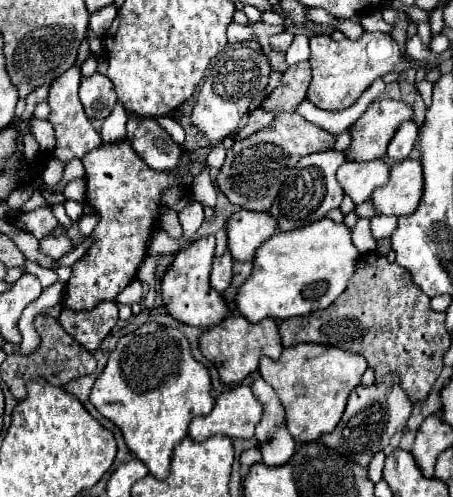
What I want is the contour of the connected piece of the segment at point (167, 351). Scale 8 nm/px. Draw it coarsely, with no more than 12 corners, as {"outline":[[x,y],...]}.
{"outline":[[178,329],[118,341],[90,403],[156,479],[214,407]]}

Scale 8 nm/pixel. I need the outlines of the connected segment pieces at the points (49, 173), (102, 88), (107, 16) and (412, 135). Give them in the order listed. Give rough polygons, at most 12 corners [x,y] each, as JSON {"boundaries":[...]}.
{"boundaries":[[[55,157],[44,163],[42,180],[56,187],[62,179],[65,166]],[[106,75],[80,83],[80,101],[90,119],[106,119],[116,91]],[[116,5],[104,7],[98,15],[90,17],[90,29],[104,35],[112,25]],[[414,121],[400,123],[388,143],[388,157],[402,161],[418,139]]]}

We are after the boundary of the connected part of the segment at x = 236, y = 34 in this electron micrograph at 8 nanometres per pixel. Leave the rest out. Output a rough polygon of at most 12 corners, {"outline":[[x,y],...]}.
{"outline":[[230,23],[228,43],[240,45],[254,41],[250,25]]}

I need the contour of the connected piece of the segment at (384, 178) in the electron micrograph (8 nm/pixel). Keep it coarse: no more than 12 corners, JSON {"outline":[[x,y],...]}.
{"outline":[[382,159],[346,161],[338,183],[358,205],[388,183]]}

